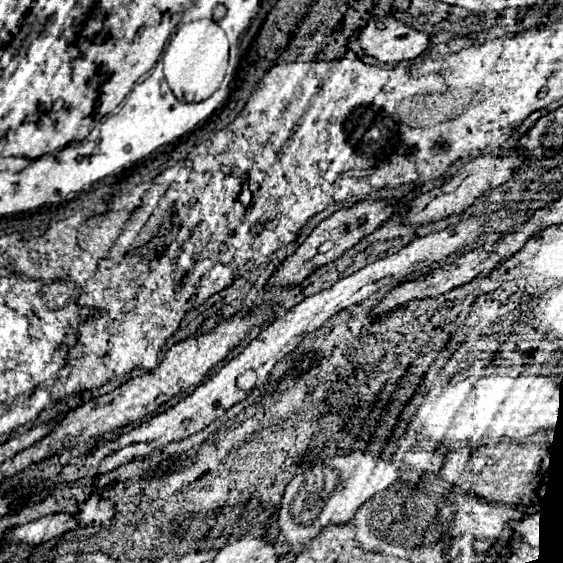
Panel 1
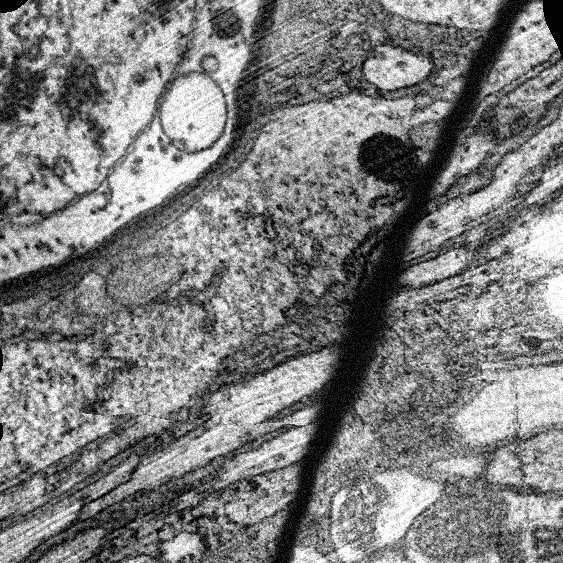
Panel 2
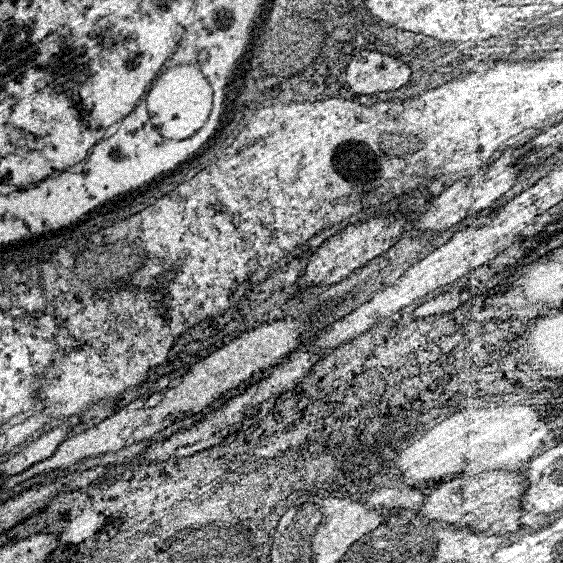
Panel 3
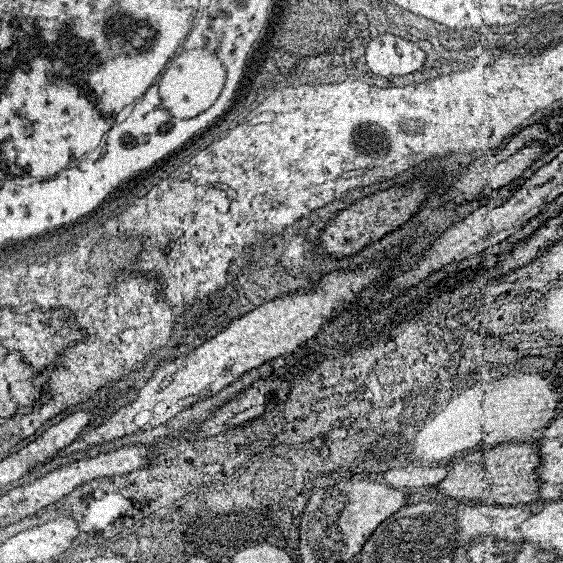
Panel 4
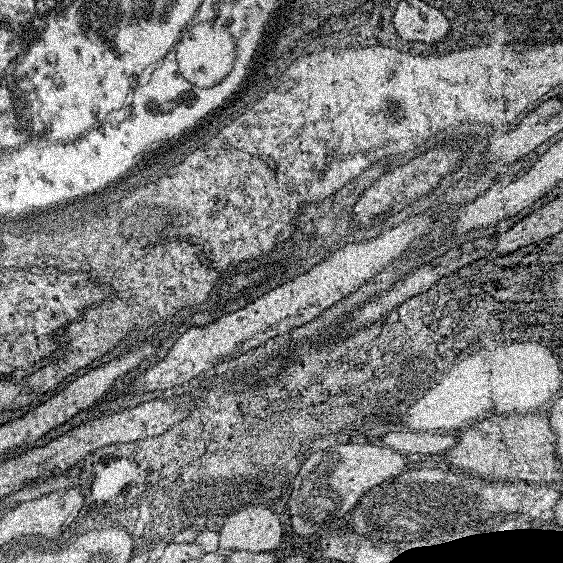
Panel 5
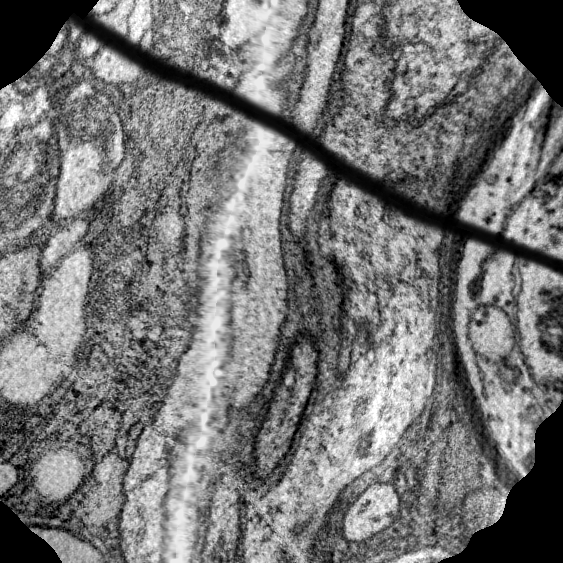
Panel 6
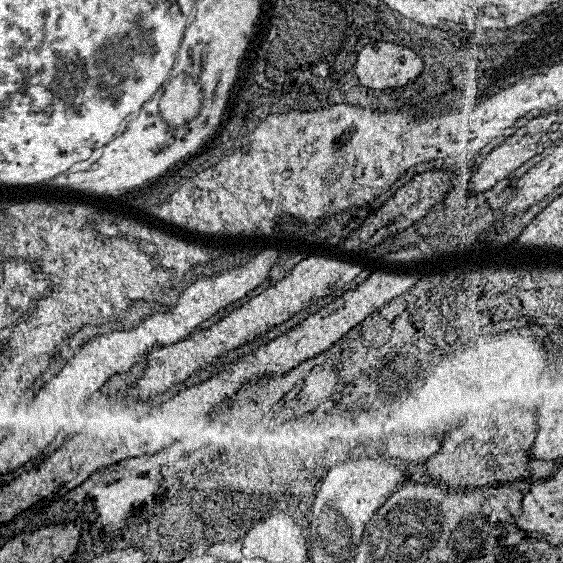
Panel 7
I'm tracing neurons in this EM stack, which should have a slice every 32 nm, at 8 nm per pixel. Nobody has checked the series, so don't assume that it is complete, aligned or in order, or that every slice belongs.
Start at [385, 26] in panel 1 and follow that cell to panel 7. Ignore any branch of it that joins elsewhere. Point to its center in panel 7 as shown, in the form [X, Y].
[387, 65]

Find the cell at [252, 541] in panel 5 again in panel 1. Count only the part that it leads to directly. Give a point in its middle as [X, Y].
[250, 559]

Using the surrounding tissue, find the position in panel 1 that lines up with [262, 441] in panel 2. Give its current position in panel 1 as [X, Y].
[176, 403]

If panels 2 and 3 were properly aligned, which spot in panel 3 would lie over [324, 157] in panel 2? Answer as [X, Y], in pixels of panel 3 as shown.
[296, 157]

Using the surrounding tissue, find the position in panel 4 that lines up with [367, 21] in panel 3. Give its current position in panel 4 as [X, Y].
[382, 4]

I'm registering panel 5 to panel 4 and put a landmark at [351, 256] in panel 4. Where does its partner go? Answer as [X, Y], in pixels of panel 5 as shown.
[369, 233]

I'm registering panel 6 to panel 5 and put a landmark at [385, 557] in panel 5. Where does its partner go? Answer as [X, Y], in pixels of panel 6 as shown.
[4, 129]

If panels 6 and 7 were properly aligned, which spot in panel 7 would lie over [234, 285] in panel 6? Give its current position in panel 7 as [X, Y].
[329, 294]

